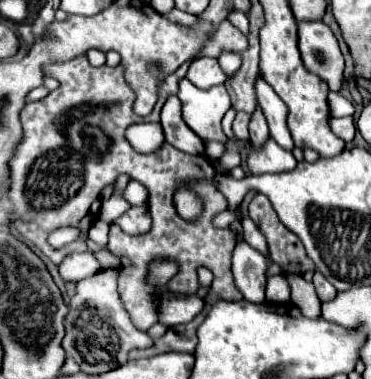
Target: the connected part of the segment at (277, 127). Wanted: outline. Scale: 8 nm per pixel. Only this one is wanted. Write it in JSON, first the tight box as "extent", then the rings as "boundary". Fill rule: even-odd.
{"extent":[255,74,293,150],"boundary":[[[261,74],[257,76],[255,92],[257,92],[259,106],[263,108],[263,114],[267,118],[271,138],[277,140],[277,144],[283,146],[285,150],[291,150],[293,148],[293,140],[291,140],[289,128],[287,128],[287,122],[285,122],[287,120],[287,106],[277,98],[273,88],[263,80]]]}

